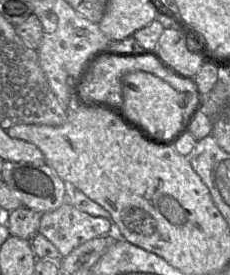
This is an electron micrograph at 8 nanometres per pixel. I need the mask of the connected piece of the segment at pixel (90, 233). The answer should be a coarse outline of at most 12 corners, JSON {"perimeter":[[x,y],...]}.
{"perimeter":[[70,203],[43,213],[38,233],[68,256],[112,223]]}

